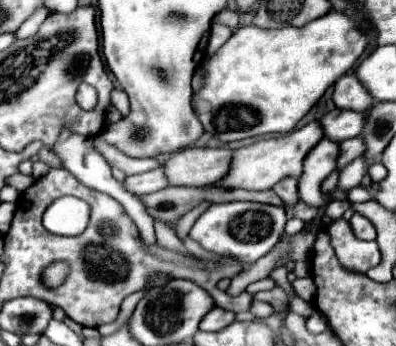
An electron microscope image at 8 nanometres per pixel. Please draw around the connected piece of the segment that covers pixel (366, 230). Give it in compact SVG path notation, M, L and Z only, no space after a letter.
M355 212L349 222L351 222L351 228L353 228L353 232L355 232L357 238L361 238L361 240L375 240L377 232L375 232L375 228L371 226L369 218L365 218L365 216L361 216L361 214Z

